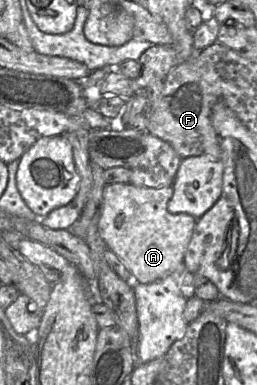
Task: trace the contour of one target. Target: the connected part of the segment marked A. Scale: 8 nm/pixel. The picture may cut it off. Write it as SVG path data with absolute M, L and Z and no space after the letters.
M128 183L109 184L104 187L102 212L98 230L108 249L112 250L131 273L134 282L149 284L166 278L184 264L197 219L190 214L171 214L167 210L173 196L171 186L164 188L138 187Z

